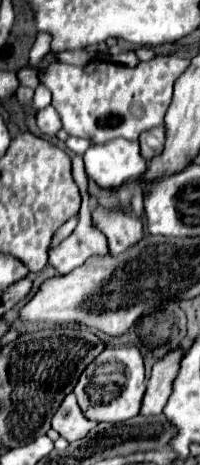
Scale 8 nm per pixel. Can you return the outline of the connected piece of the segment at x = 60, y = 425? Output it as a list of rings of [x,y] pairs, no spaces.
[[[74,393],[66,395],[66,399],[62,401],[62,405],[58,407],[58,411],[52,417],[52,429],[56,429],[60,433],[60,437],[64,437],[70,443],[86,437],[96,425],[98,425],[98,421],[90,421],[82,413],[82,409],[76,403]]]

